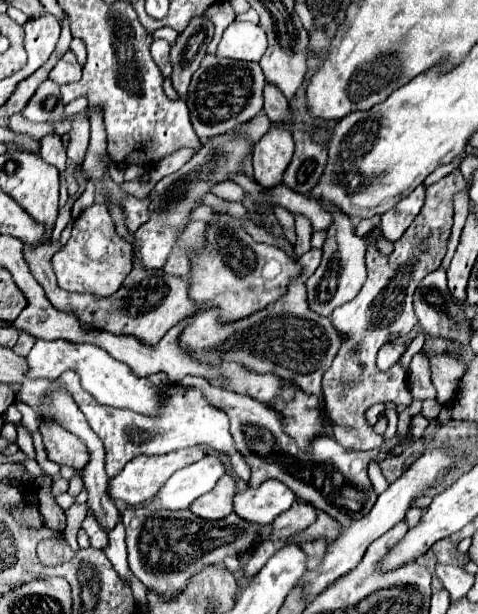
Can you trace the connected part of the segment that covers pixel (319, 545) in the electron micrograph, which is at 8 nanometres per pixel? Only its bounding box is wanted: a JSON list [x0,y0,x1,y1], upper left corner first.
[303,540,327,570]

